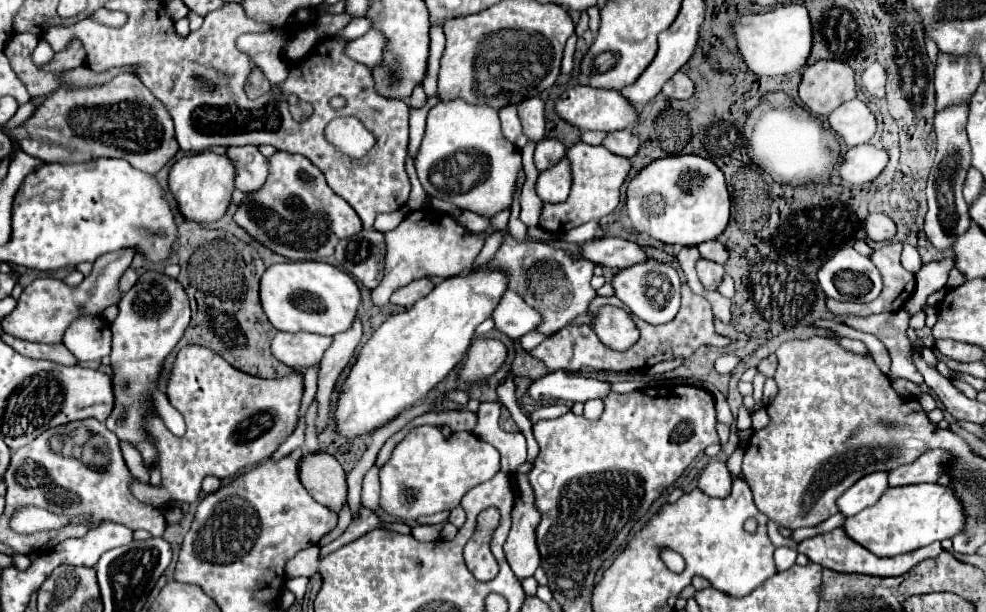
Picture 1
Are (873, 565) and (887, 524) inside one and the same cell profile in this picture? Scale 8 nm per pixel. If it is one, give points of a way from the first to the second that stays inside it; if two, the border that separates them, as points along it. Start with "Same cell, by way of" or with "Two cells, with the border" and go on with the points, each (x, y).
Two cells, with the border (841, 528), (847, 536), (851, 537), (851, 540), (861, 544), (863, 548), (872, 552), (875, 556), (880, 557), (906, 554), (936, 541), (941, 543)

